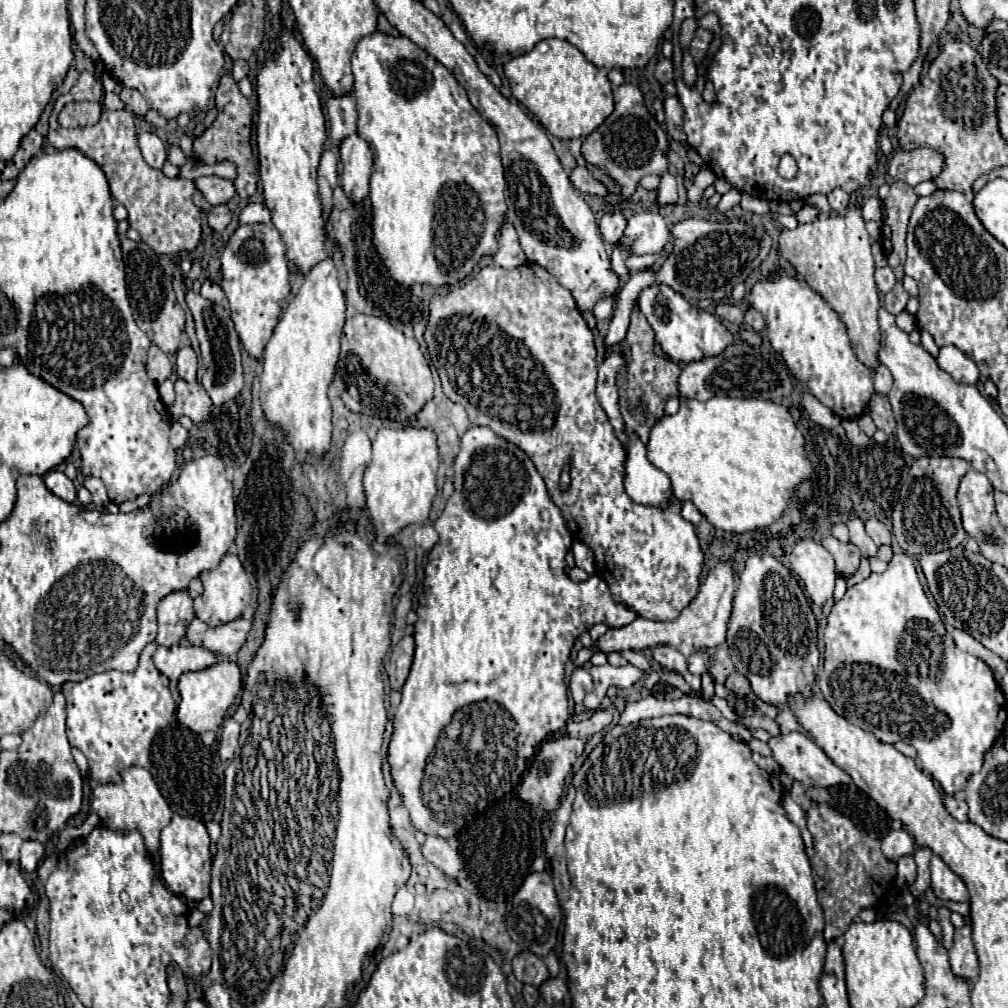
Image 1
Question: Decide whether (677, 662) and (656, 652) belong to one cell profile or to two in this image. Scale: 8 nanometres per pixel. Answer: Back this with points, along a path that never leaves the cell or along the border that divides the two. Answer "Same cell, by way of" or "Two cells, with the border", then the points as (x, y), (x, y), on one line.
Same cell, by way of (678, 658), (670, 652)

